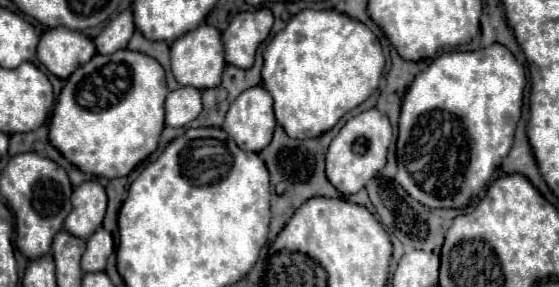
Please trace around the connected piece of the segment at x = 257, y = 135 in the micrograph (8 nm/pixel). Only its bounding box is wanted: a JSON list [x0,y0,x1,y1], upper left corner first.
[223,85,275,153]

